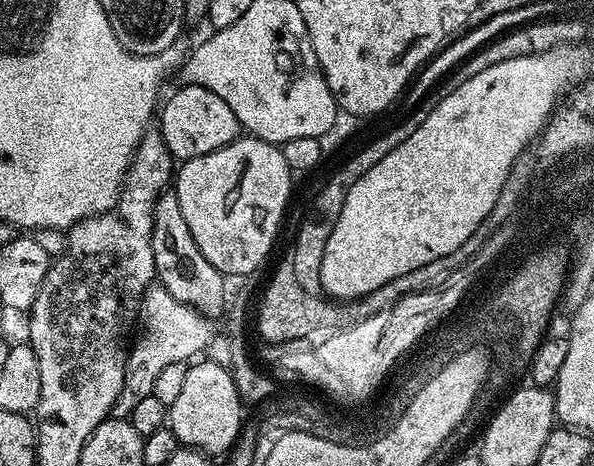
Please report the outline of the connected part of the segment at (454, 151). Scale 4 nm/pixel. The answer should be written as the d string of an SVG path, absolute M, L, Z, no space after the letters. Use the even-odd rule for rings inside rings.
M551 52L546 55L528 54L525 57L495 64L494 67L487 68L480 75L474 76L474 79L466 79L466 83L462 83L462 87L449 88L447 100L443 101L436 112L429 116L423 128L411 140L406 141L400 137L392 145L390 155L386 155L386 159L381 159L379 163L374 163L374 167L370 167L370 171L366 171L366 175L362 175L358 179L358 183L354 183L354 187L350 187L350 191L346 195L346 203L342 203L342 215L338 215L338 223L334 223L334 231L330 231L330 239L326 239L326 251L322 255L322 267L320 268L321 290L324 293L328 291L351 295L358 293L363 298L367 293L378 291L382 287L382 281L390 283L392 280L398 279L399 276L414 271L415 268L431 263L434 259L440 259L440 253L452 252L459 248L477 228L483 226L484 220L492 214L494 207L492 201L496 196L496 189L503 187L503 177L507 172L509 161L512 161L512 157L516 156L521 142L532 143L536 141L538 134L550 118L548 107L552 103L552 98L556 95L557 90L569 88L573 72L573 69L568 67L568 60L562 59L561 55L554 55Z

